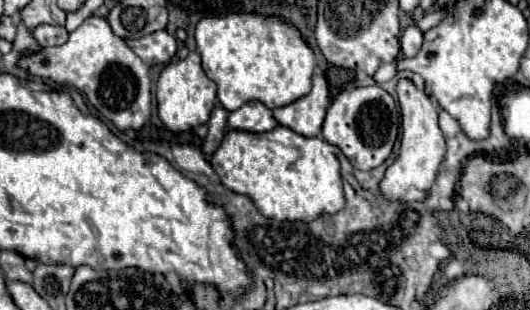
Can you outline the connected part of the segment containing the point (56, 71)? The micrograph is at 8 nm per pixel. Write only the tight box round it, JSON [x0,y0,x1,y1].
[19,16,151,130]

